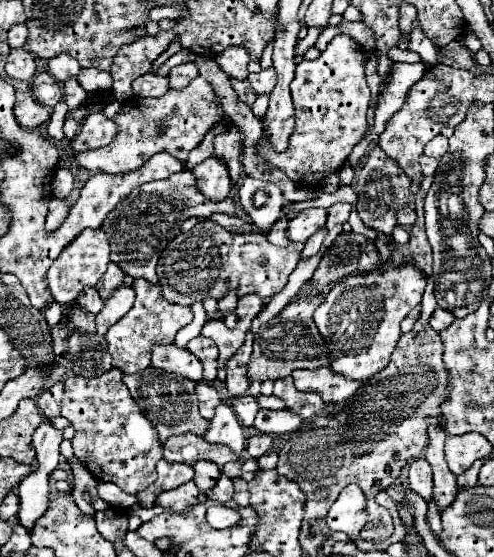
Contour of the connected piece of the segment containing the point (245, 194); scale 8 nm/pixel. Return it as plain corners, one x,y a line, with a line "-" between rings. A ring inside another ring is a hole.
245,177
239,187
239,201
251,221
263,229
269,229
279,219
285,205
285,197
275,183
253,177

